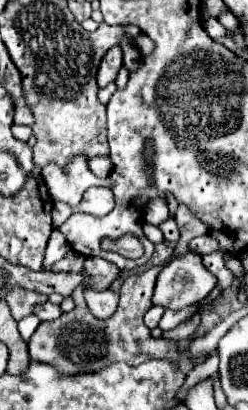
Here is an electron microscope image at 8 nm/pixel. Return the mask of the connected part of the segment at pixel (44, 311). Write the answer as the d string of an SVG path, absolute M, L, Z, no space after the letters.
M46 301L46 303L38 303L38 307L34 307L34 315L40 319L40 321L54 321L62 315L60 307Z

